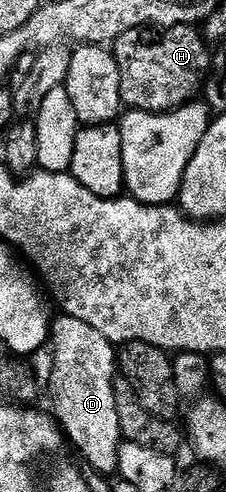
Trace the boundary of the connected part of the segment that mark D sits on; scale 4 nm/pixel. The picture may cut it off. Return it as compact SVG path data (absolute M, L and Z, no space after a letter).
M66 314L59 316L51 324L53 375L49 378L49 394L53 397L52 417L59 423L72 449L76 453L78 450L96 473L116 475L123 443L113 387L119 370L118 351L114 343L91 328L91 324Z

